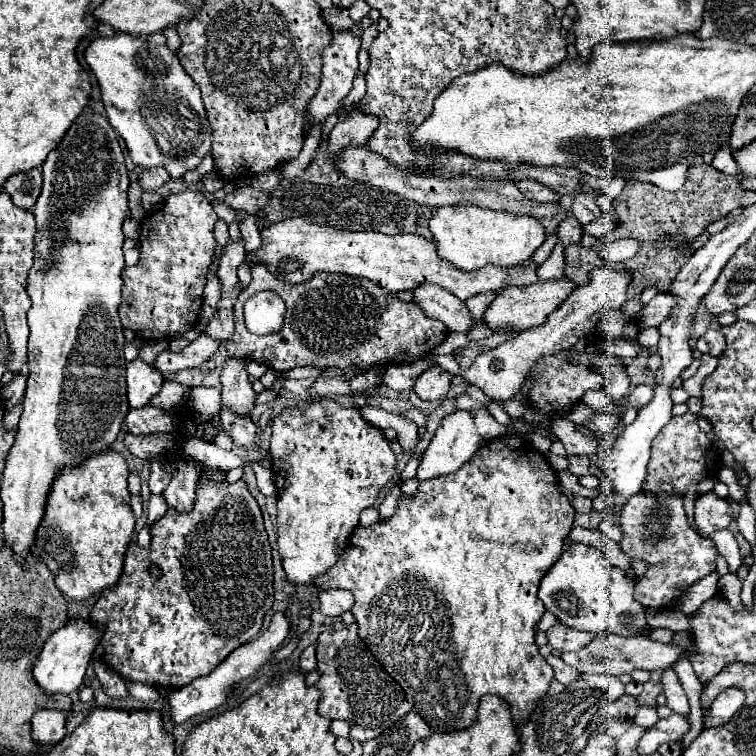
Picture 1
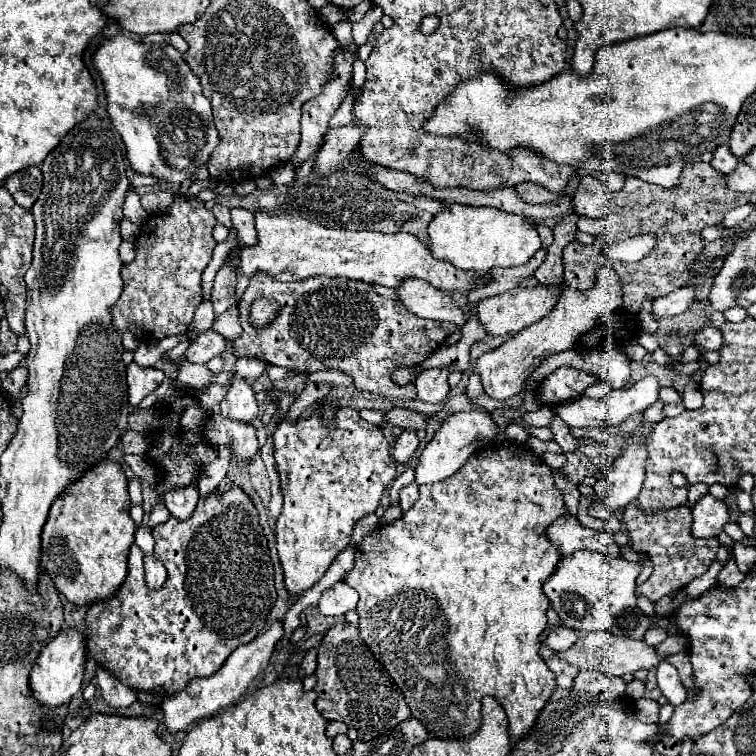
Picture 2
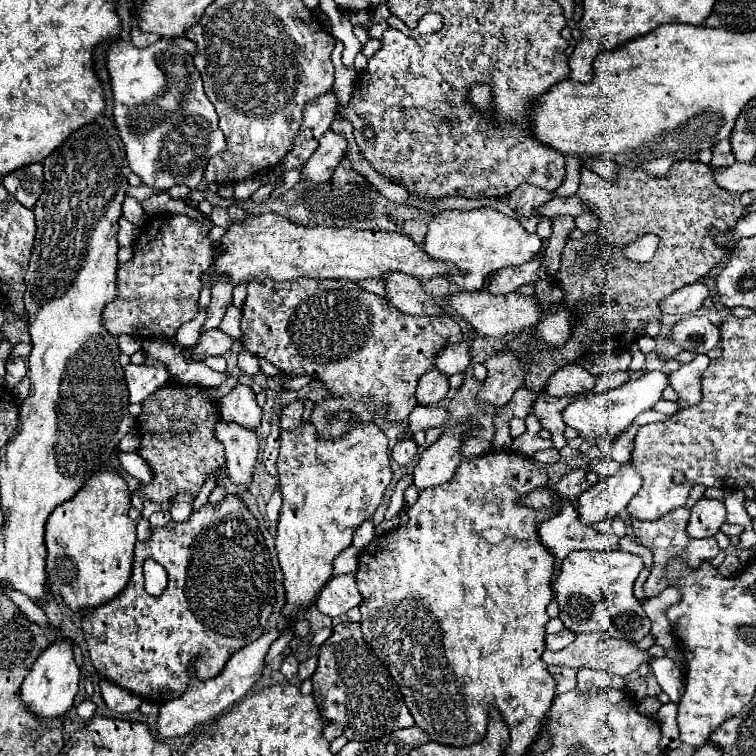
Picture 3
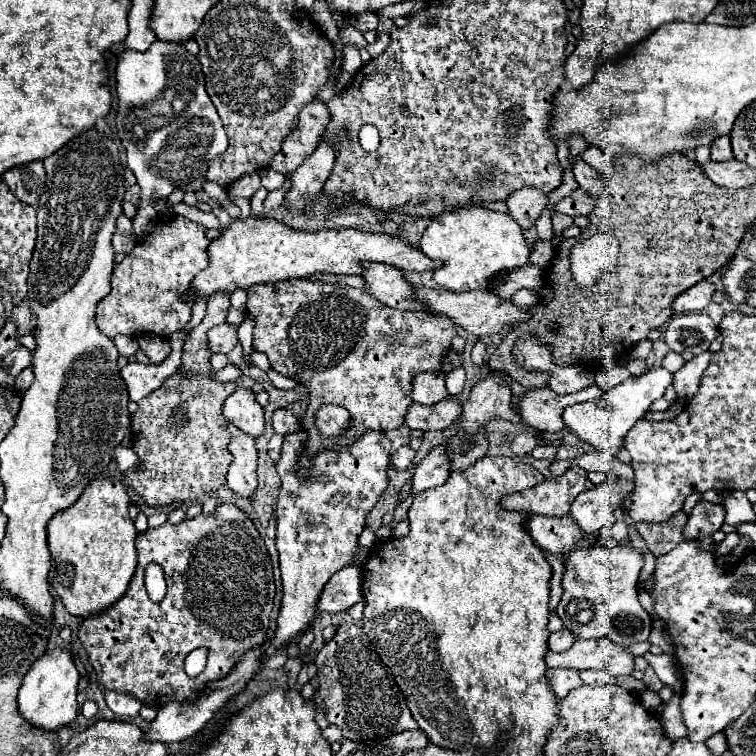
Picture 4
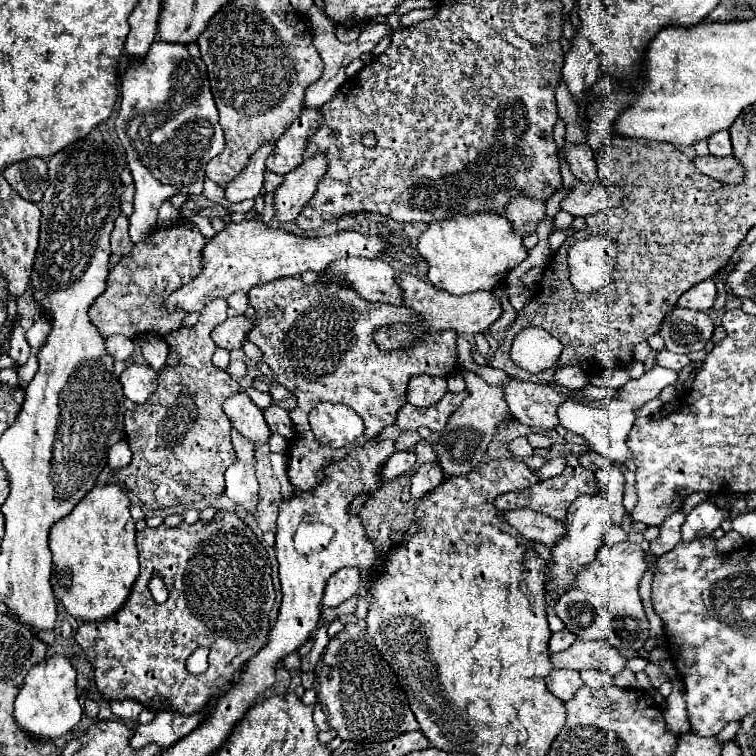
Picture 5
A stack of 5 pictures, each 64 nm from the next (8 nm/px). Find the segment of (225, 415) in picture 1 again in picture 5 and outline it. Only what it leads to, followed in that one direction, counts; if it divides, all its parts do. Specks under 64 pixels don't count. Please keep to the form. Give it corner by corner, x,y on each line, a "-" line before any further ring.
232,428
232,446
236,450
236,462
226,470
226,496
248,512
256,510
258,504
258,480
256,480
256,448
252,440
240,436

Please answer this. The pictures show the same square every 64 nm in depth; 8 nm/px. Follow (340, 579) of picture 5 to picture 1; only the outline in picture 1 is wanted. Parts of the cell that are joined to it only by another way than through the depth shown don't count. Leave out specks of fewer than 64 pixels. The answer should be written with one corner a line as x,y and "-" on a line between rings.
342,588
322,590
318,594
318,600
320,600
320,612
326,616
340,616
342,612
352,608
352,594

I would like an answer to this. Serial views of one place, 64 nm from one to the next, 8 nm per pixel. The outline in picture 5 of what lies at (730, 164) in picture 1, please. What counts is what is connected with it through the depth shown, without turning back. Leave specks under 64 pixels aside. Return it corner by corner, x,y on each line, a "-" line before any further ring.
716,132
716,136
708,138
710,154
712,156
732,156
732,144
730,144
730,132

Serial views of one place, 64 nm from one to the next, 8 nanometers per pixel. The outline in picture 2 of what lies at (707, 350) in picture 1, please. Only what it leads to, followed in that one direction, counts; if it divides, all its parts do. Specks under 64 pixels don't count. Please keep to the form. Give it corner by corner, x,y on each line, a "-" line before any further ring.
702,328
694,334
694,344
698,346
700,352
708,352
708,350
720,350
722,346
722,334
718,328

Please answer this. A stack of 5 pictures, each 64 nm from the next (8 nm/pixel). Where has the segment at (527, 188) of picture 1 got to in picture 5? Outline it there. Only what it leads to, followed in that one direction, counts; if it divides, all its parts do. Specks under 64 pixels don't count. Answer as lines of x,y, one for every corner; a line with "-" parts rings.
516,196
508,202
504,216
514,224
518,236
526,236
536,232
538,222
546,214
546,204
544,200
534,200
528,196

